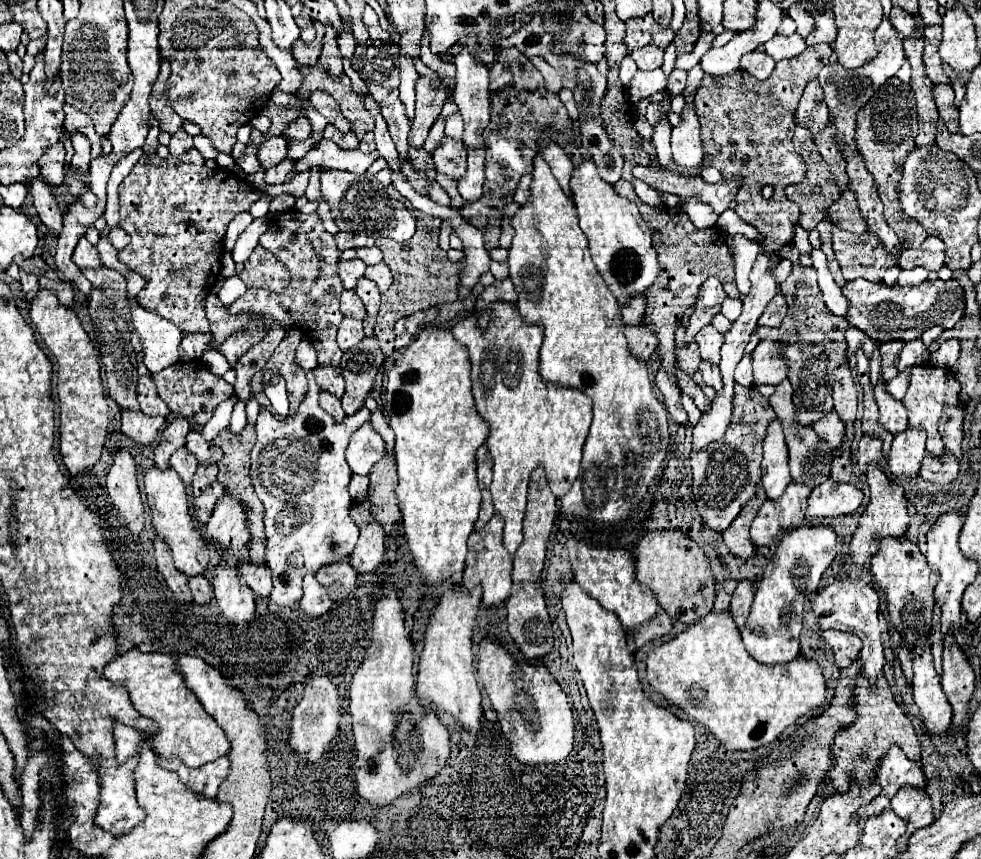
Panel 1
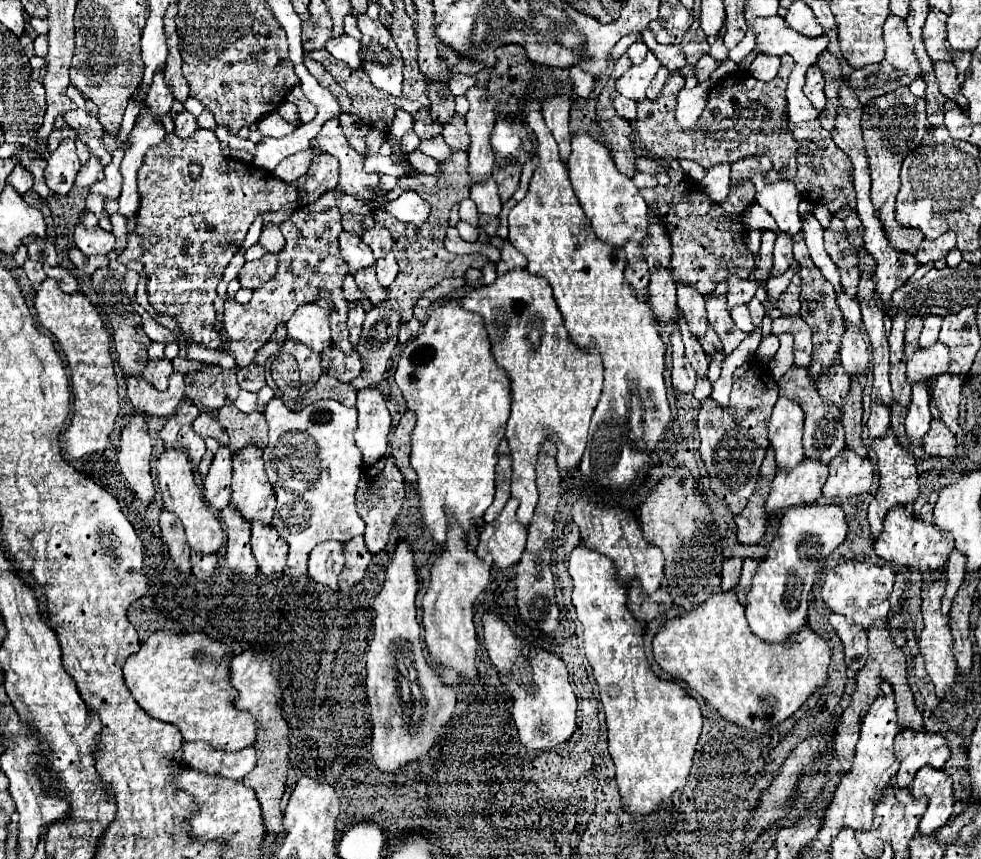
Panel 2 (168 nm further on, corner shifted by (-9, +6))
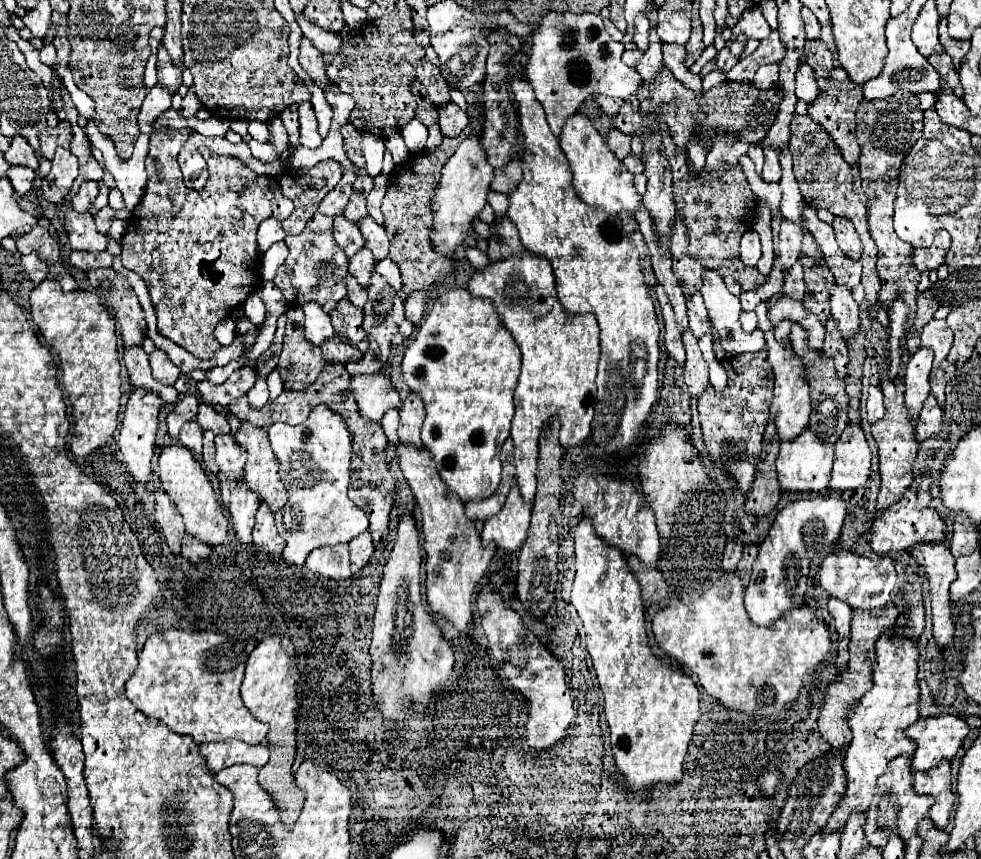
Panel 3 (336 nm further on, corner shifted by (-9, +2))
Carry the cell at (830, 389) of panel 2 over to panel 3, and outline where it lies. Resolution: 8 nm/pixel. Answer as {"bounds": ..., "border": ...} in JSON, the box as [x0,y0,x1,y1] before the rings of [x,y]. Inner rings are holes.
{"bounds":[823,318,847,376],"border":[[[833,318],[827,320],[825,324],[827,328],[827,336],[825,336],[825,344],[823,344],[823,354],[831,356],[835,360],[835,368],[839,372],[839,376],[845,376],[847,372],[847,346],[845,346],[845,338],[841,336],[841,332],[837,330],[837,322],[833,322]]]}

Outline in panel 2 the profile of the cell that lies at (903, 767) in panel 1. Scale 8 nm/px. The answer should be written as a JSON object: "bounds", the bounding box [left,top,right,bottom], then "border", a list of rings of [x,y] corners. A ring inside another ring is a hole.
{"bounds":[893,730,949,790],"border":[[[901,730],[895,738],[895,758],[899,762],[899,772],[895,774],[893,788],[901,790],[911,786],[919,768],[943,768],[949,758],[949,748],[941,734]]]}

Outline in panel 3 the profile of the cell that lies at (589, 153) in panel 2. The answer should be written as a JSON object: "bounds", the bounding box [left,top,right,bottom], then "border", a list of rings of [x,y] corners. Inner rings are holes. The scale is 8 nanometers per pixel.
{"bounds":[559,112,641,214],"border":[[[575,112],[567,118],[563,132],[559,136],[559,144],[561,150],[565,152],[569,166],[573,170],[573,188],[577,192],[577,196],[593,206],[601,206],[607,214],[635,214],[641,196],[637,194],[635,186],[633,186],[633,174],[625,170],[625,164],[615,158],[615,154],[609,150],[609,146],[605,146],[603,136],[595,130],[595,126],[591,124],[591,120],[581,114]]]}

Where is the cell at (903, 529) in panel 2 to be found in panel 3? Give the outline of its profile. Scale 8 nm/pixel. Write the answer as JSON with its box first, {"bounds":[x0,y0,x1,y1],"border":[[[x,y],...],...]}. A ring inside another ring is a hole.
{"bounds":[871,488,947,556],"border":[[[911,488],[903,494],[903,498],[891,506],[885,508],[877,514],[875,522],[873,522],[873,538],[871,538],[871,548],[875,554],[885,556],[891,552],[901,552],[901,550],[909,550],[915,542],[925,540],[925,542],[939,542],[943,540],[947,534],[947,526],[945,522],[939,518],[939,514],[931,508],[921,508],[917,504],[917,494],[911,492]]]}

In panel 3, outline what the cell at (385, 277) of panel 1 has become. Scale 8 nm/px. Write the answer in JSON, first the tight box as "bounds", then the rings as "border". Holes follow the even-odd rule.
{"bounds":[377,258,401,292],"border":[[[383,258],[377,262],[377,272],[387,278],[387,282],[399,292],[401,290],[401,274],[399,274],[399,266],[393,264],[391,258]]]}

